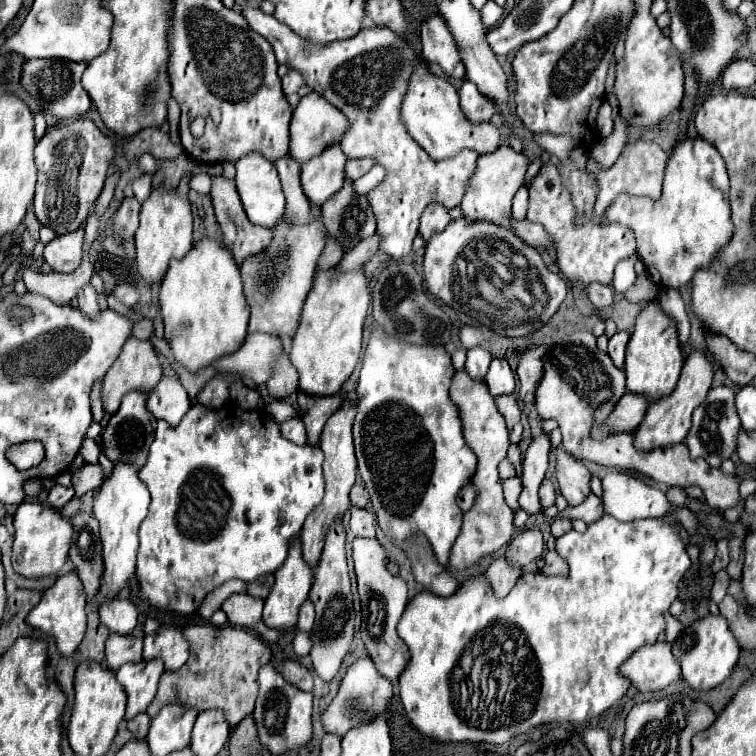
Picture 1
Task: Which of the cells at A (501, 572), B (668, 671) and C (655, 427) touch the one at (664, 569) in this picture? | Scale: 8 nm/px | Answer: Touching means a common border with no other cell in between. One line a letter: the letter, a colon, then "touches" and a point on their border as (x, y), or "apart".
A: touches (493, 590)
B: touches (629, 656)
C: apart

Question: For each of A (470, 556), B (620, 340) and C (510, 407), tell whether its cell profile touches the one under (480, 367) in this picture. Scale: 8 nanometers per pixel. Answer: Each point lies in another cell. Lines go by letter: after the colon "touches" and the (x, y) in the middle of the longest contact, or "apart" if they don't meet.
A: touches (471, 378)
B: apart
C: apart

